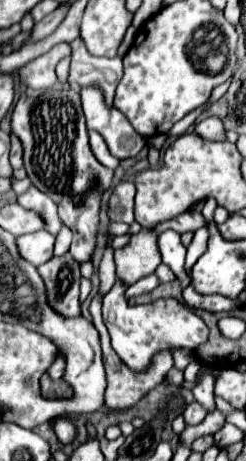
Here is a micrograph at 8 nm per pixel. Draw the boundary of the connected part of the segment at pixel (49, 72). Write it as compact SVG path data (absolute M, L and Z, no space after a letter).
M59 43L55 45L49 53L33 59L31 63L27 63L19 73L21 79L27 83L27 87L33 89L45 89L55 85L57 77L55 77L55 65L63 59L71 55L71 45L69 43Z

